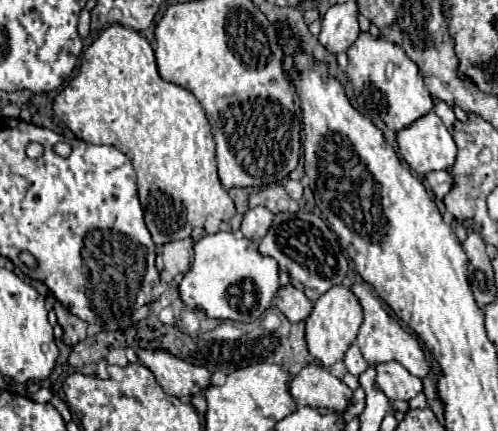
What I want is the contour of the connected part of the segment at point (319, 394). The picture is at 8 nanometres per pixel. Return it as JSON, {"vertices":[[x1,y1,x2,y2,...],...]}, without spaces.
{"vertices":[[312,363,302,367,288,383,290,395,294,397,298,407,326,407,342,413,352,397,352,391,336,379,326,367]]}

